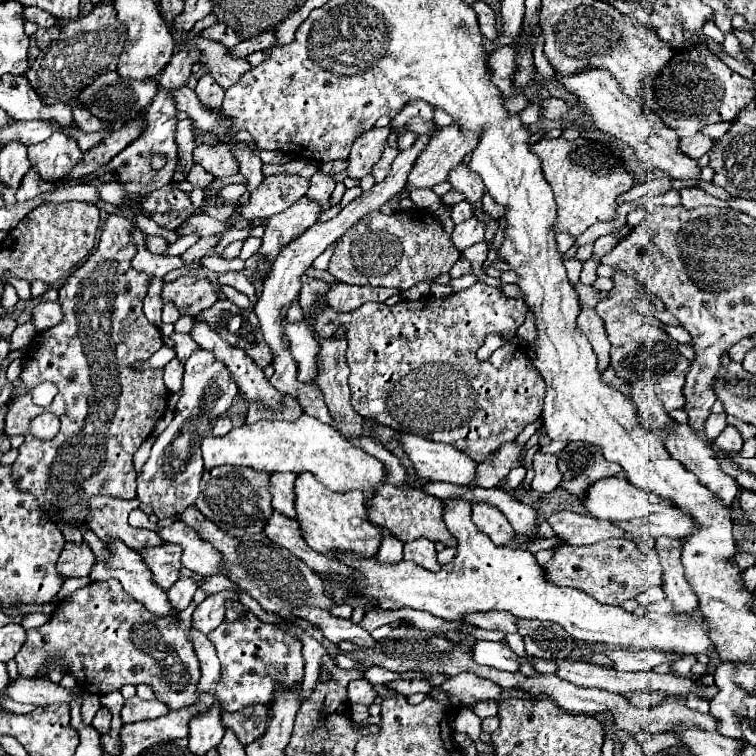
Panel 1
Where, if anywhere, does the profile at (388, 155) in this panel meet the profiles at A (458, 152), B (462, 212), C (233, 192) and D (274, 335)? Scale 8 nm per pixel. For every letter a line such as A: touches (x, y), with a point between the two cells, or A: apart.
A: apart
B: apart
C: apart
D: touches (389, 168)

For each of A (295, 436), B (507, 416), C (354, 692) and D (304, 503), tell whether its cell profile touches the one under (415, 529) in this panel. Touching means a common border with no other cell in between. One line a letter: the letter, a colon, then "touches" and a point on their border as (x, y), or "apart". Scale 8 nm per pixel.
A: touches (375, 490)
B: apart
C: apart
D: touches (368, 519)

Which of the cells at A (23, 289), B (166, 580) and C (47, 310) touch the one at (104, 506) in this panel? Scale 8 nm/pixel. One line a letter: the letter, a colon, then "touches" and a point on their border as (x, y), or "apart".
A: apart
B: touches (150, 546)
C: apart

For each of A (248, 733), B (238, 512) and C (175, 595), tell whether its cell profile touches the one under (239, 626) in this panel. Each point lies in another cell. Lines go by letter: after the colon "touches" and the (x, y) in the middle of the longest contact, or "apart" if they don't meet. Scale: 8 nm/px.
A: touches (245, 708)
B: apart
C: apart

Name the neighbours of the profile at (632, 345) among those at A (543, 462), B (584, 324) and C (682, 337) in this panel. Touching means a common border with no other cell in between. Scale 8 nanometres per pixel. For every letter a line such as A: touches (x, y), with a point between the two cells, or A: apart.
A: apart
B: touches (606, 333)
C: touches (668, 334)

